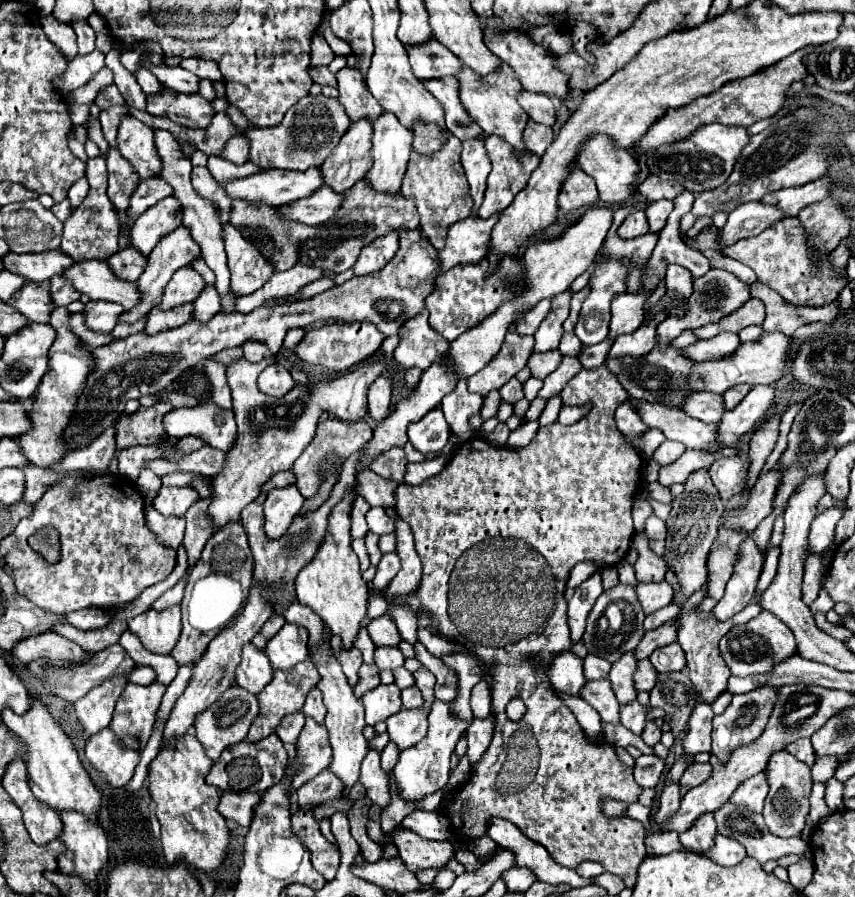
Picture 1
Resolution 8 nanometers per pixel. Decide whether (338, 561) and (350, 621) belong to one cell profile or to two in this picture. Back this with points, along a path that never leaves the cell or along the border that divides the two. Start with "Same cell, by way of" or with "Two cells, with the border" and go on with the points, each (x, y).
Same cell, by way of (335, 591)

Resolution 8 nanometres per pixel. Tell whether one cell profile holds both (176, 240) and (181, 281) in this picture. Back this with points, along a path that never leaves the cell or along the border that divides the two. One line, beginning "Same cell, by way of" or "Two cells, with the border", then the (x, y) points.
Two cells, with the border (155, 309), (157, 303), (161, 302), (164, 288), (172, 279), (174, 272), (184, 266), (191, 265)

